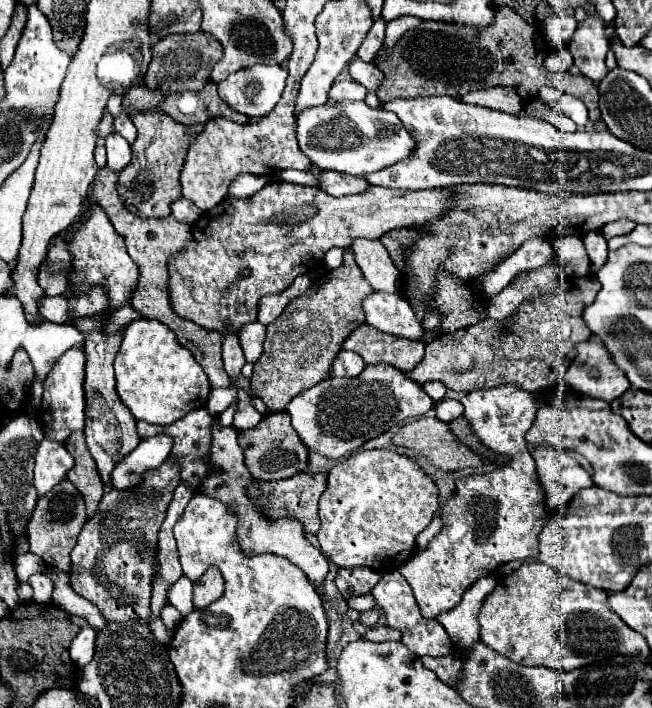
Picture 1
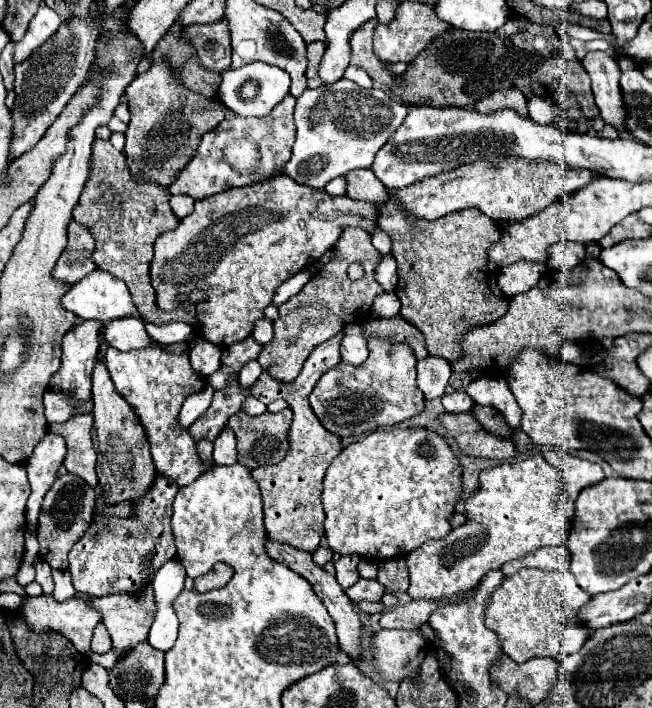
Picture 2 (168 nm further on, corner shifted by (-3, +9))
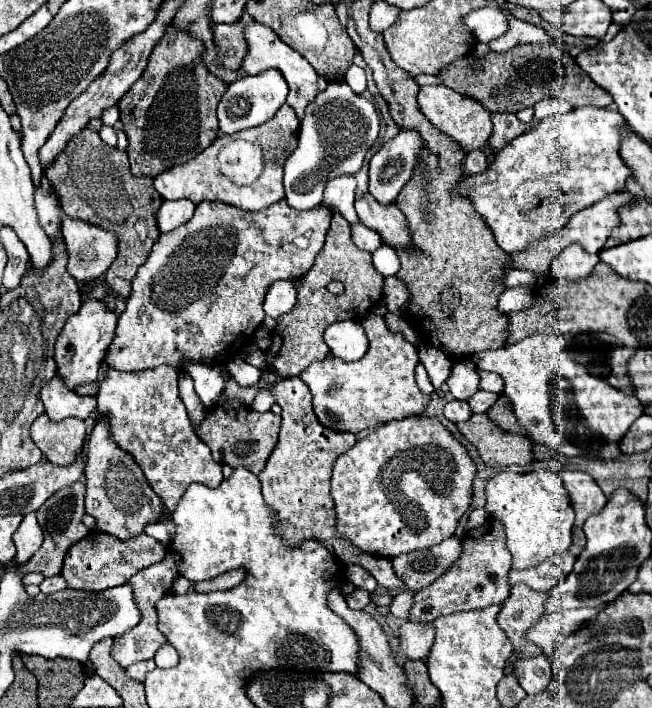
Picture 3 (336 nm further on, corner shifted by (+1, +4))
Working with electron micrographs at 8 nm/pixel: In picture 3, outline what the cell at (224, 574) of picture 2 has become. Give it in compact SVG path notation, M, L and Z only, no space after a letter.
M234 569L234 571L226 571L214 579L208 581L200 581L194 585L196 593L210 593L210 591L224 591L224 589L232 589L236 587L242 579L244 579L244 571L242 569Z

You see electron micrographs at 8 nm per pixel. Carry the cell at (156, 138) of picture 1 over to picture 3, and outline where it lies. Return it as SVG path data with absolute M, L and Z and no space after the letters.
M168 27L164 37L158 41L158 47L152 51L148 59L148 67L142 77L132 85L132 89L118 101L120 121L124 125L124 133L128 137L128 157L130 157L130 171L138 177L158 177L168 167L176 163L186 163L202 153L216 137L218 137L218 117L216 107L226 91L226 83L216 79L208 73L208 69L200 63L204 47L200 41L190 37L184 31Z

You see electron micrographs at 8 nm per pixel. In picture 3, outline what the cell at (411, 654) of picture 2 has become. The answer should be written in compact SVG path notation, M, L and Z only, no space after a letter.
M406 621L400 627L400 649L406 659L422 659L428 657L434 641L434 627L432 623L410 623Z

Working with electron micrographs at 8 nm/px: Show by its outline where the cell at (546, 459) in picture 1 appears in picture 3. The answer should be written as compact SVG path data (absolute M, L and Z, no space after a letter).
M564 469L560 473L560 477L562 477L562 481L564 481L566 489L568 489L568 495L570 495L574 513L576 513L574 527L578 531L582 531L582 525L588 519L588 515L592 515L592 513L596 513L596 511L600 511L604 507L606 495L598 487L598 483L584 471Z

